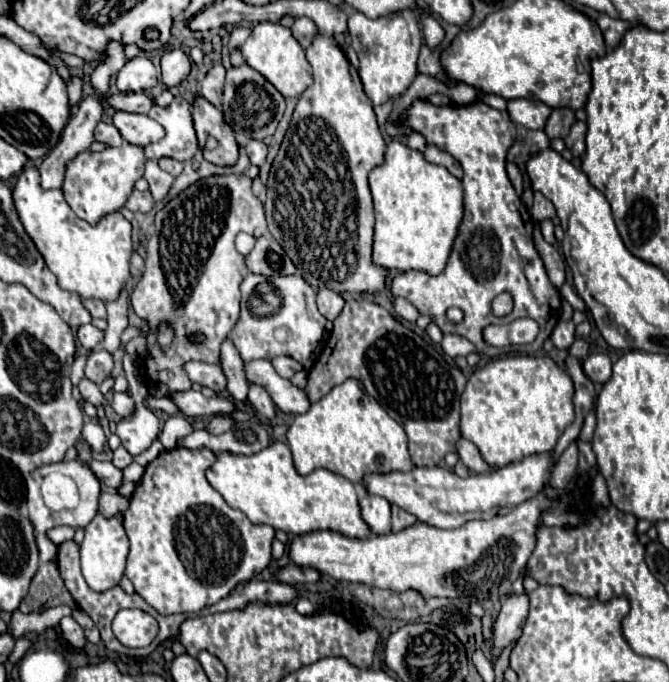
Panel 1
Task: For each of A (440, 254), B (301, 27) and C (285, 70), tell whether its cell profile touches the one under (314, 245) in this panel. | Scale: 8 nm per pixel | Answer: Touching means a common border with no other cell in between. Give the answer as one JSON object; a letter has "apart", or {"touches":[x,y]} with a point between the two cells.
{"A":{"touches":[373,209]},"B":{"touches":[312,40]},"C":{"touches":[311,72]}}

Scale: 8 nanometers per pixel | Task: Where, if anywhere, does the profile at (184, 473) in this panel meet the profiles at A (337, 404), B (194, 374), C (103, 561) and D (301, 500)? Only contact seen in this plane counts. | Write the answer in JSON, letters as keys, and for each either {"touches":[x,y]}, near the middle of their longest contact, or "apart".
{"A":"apart","B":"apart","C":{"touches":[128,542]},"D":{"touches":[228,503]}}

